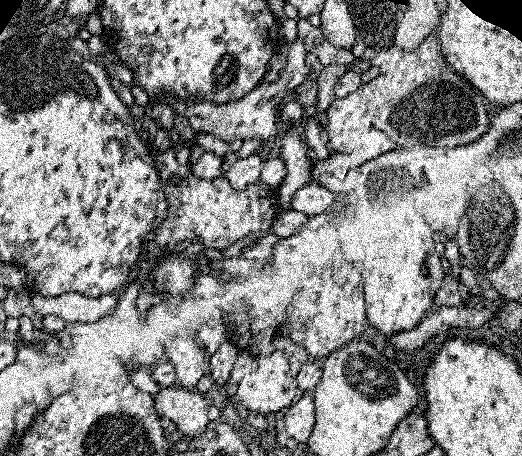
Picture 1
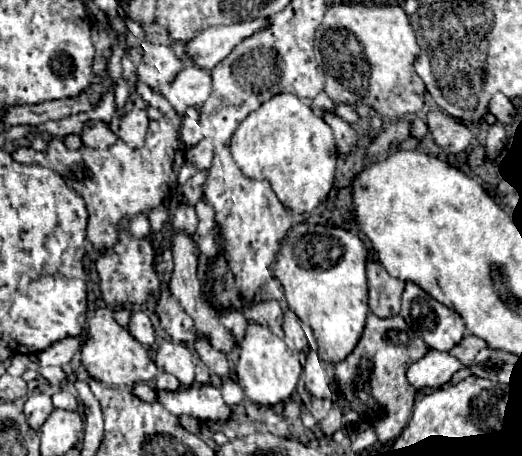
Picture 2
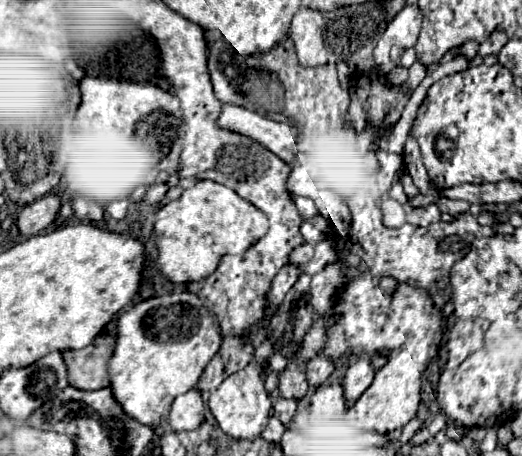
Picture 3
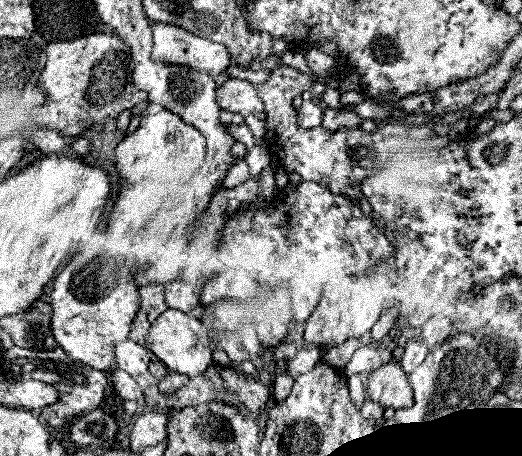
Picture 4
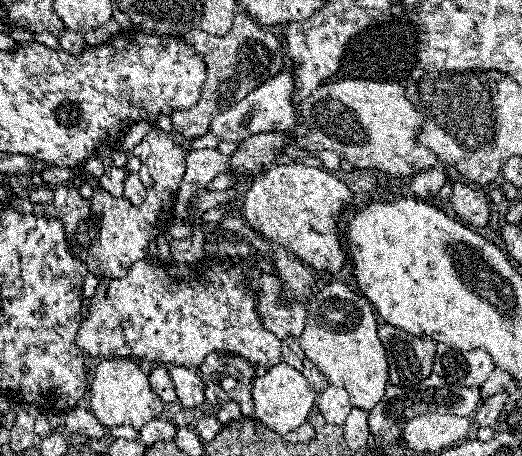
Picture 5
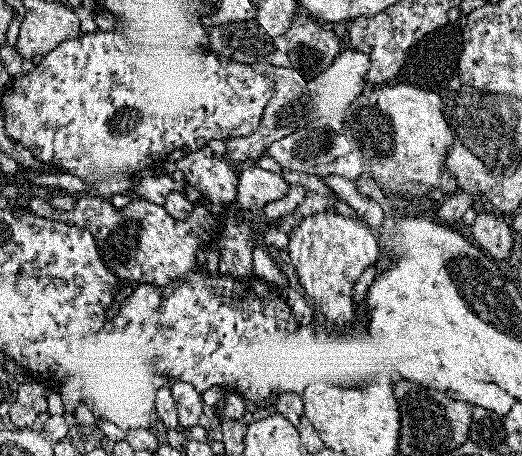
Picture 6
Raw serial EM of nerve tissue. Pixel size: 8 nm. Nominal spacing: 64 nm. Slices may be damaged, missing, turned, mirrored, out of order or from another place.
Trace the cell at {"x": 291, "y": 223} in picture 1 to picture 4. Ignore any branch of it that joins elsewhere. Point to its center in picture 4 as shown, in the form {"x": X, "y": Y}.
{"x": 226, "y": 118}

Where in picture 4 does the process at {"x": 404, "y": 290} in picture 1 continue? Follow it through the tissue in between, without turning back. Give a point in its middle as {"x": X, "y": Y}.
{"x": 161, "y": 156}

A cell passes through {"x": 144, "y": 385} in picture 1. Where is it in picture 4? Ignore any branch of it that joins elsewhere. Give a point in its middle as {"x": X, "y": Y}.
{"x": 339, "y": 356}

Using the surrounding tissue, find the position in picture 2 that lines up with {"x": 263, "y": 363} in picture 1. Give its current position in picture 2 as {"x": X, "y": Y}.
{"x": 250, "y": 350}

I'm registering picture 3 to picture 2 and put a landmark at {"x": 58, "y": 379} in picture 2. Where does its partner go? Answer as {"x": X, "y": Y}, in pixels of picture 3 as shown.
{"x": 438, "y": 430}

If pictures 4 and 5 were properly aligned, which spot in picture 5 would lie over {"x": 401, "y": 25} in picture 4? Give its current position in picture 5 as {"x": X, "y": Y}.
{"x": 43, "y": 98}

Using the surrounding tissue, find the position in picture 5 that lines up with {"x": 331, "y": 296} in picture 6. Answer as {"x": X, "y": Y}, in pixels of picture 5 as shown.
{"x": 301, "y": 237}

